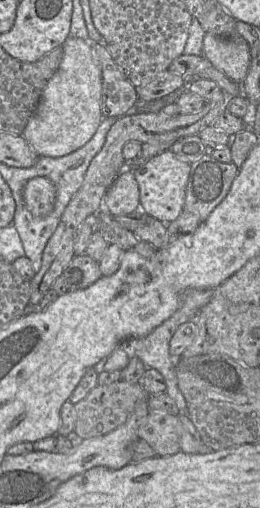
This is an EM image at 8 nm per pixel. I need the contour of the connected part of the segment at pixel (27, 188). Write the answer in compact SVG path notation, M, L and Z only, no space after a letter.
M46 177L30 179L24 186L23 201L34 217L45 217L54 208L56 188L53 182Z

